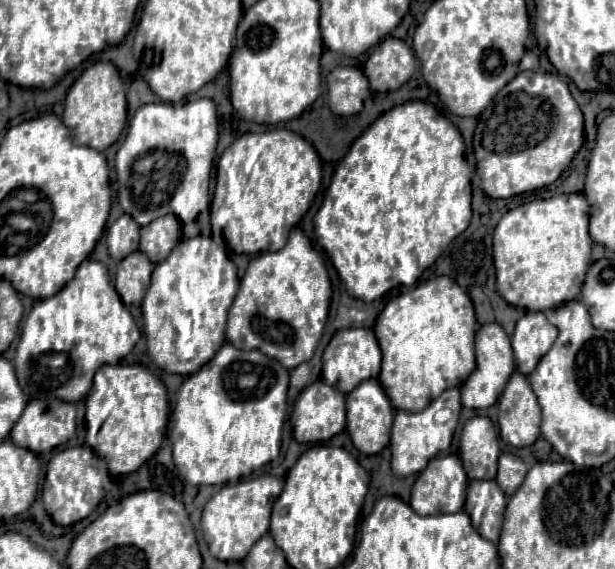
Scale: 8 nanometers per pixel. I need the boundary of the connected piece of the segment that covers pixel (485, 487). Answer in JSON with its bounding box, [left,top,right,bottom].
[465,480,507,544]

